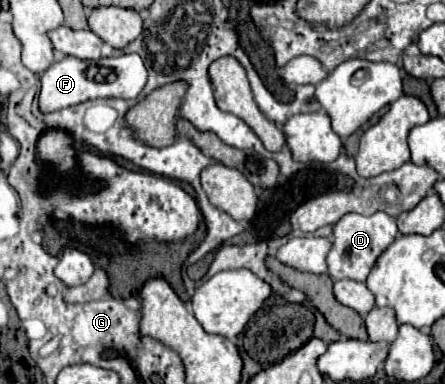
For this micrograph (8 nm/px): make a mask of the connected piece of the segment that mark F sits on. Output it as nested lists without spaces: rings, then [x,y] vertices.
[[[123,53],[117,57],[101,57],[99,61],[79,61],[77,57],[65,57],[53,63],[41,77],[39,107],[43,113],[59,111],[97,97],[121,97],[135,99],[147,83],[147,69],[137,53]]]

